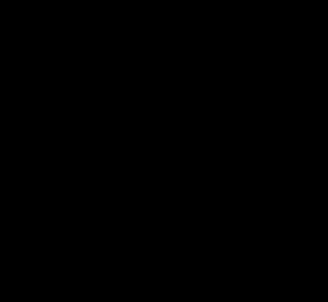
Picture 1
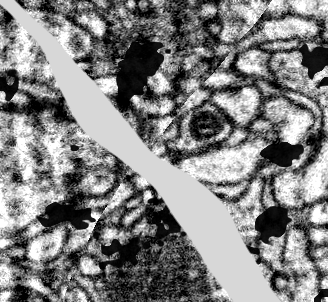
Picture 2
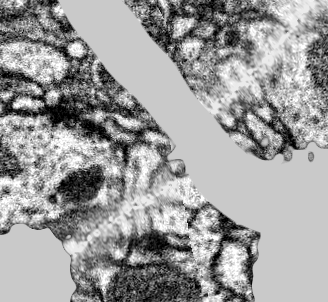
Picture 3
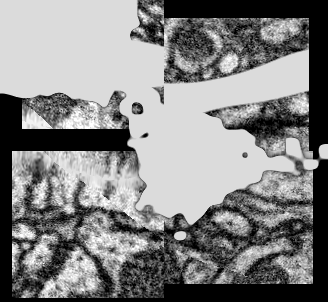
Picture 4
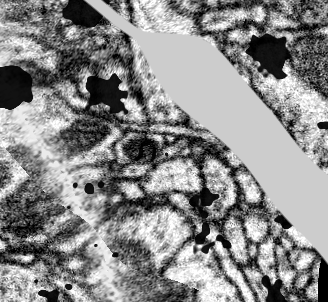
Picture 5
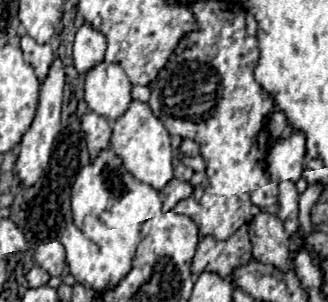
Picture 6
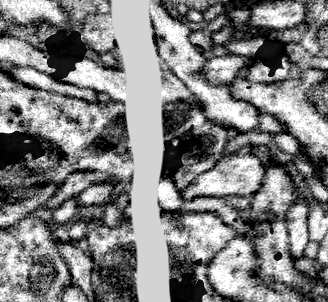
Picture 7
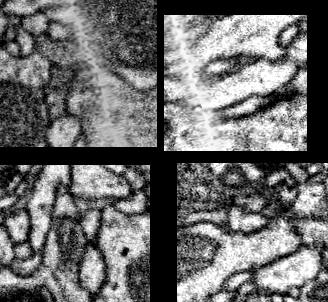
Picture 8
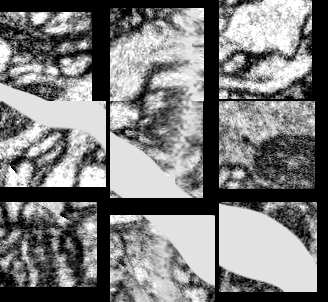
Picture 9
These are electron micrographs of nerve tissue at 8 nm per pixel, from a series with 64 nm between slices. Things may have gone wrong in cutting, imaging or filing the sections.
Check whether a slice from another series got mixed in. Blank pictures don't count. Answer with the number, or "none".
6

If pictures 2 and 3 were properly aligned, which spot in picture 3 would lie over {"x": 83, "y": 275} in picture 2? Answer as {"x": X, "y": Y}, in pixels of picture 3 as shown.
{"x": 81, "y": 301}

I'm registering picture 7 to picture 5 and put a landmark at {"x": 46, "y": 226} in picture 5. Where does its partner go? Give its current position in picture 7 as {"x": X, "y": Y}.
{"x": 24, "y": 188}

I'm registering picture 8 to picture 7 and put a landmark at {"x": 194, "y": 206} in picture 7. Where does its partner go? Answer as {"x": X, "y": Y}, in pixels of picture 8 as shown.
{"x": 124, "y": 210}

